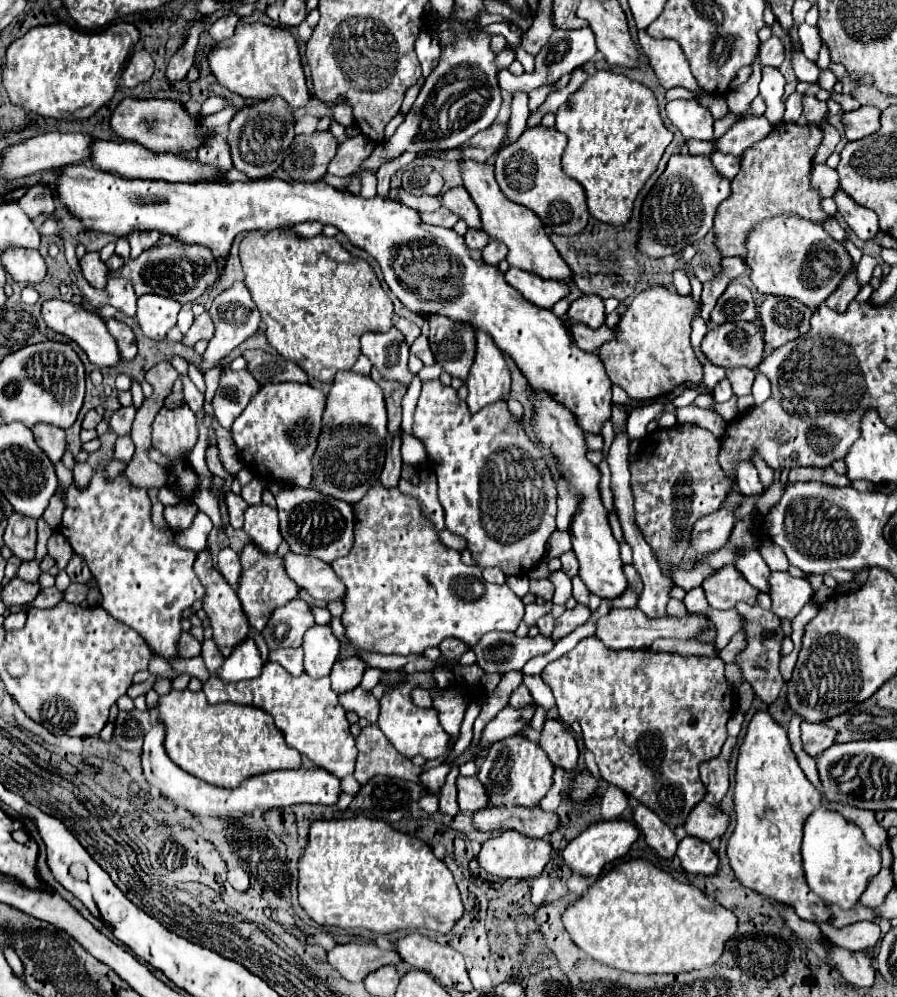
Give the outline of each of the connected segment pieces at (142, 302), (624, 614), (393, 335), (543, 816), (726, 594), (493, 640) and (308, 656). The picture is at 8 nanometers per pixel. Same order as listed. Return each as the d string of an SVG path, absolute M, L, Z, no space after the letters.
M143 295L137 299L137 319L141 325L141 331L149 339L165 339L167 331L175 327L177 313L181 309L181 303L175 303L173 299L163 299L159 295Z
M611 609L605 617L597 623L597 637L609 647L609 649L649 649L649 645L659 637L673 637L673 639L691 639L701 629L709 627L709 619L701 619L695 615L685 615L681 619L677 617L663 617L663 619L649 619L645 613L635 609Z
M395 327L387 333L365 333L361 337L361 353L377 367L383 379L403 383L405 387L411 385L413 373L407 367L409 345Z
M485 807L473 817L473 827L489 833L515 829L527 837L543 837L559 827L559 817L539 807Z
M733 563L709 575L703 581L703 589L709 605L715 609L735 609L735 603L739 601L755 605L759 595L759 591L755 591L755 587L751 587L747 579L743 579L743 575Z
M491 631L481 637L481 641L471 647L477 655L477 665L487 673L507 673L513 669L521 669L531 657L549 653L553 649L553 639L537 635L535 639L529 637L515 637L515 633L501 633Z
M313 625L307 629L303 637L303 651L305 651L305 673L317 679L329 675L339 651L339 639L331 633L331 627Z

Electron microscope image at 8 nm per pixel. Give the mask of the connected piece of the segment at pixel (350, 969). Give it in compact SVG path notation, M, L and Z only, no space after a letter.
M345 943L327 951L327 961L347 981L363 981L371 971L383 965L399 965L403 959L397 951L383 951L371 943Z

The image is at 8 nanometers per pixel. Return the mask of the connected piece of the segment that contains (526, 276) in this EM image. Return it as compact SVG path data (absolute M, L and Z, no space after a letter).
M509 267L509 271L505 273L505 279L511 287L515 287L527 301L531 301L537 307L543 309L551 309L553 303L557 303L559 299L569 295L569 287L557 281L549 281L549 279L541 279L539 275L521 271L517 267Z

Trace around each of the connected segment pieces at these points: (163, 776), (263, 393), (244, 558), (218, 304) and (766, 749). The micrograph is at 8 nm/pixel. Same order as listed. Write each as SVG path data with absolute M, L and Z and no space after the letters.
M155 723L153 729L145 735L143 743L143 775L151 787L157 787L163 797L171 799L175 805L185 807L195 817L217 817L217 819L229 819L229 817L243 817L251 815L255 811L271 811L279 807L291 807L297 803L317 803L317 805L335 805L337 797L341 793L339 789L339 777L331 775L325 769L293 769L293 771L271 771L263 775L253 775L245 779L235 789L219 789L215 785L209 785L189 773L185 773L181 767L177 767L163 749L163 737L165 729L161 723Z
M267 383L231 427L231 439L243 465L265 481L311 485L311 455L321 431L325 395L307 383Z
M245 545L241 555L239 555L239 561L241 561L241 577L239 577L239 583L237 583L237 595L239 595L243 611L247 615L249 627L259 633L267 625L271 613L277 607L289 603L291 599L295 599L299 589L287 577L287 573L283 571L283 563L281 563L279 555L265 555L257 547Z
M235 281L229 289L219 293L211 303L209 313L211 313L211 319L215 323L215 335L209 341L207 351L201 357L201 365L199 365L201 373L207 373L209 369L217 367L239 343L243 343L247 337L251 337L259 329L259 309L251 299L245 281Z
M757 711L753 719L749 721L745 739L739 747L739 757L737 757L737 773L735 773L735 831L729 837L727 843L727 857L731 861L731 867L735 871L735 877L755 893L767 897L771 903L787 903L795 907L797 915L821 923L827 921L831 915L825 909L823 899L819 899L805 883L805 871L803 871L803 861L801 861L801 837L803 837L803 823L805 819L819 807L821 795L819 791L811 785L811 781L805 777L803 769L797 763L797 757L791 749L791 743L787 739L787 729L779 725L767 711Z

